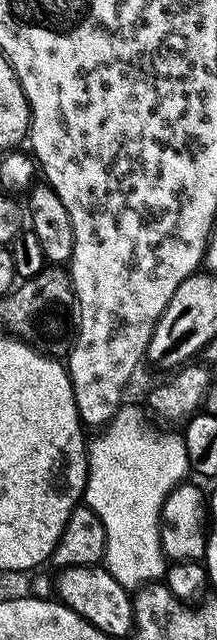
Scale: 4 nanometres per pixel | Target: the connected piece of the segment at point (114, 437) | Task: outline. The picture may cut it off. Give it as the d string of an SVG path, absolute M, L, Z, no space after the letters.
M123 408L89 443L88 457L90 475L86 481L85 505L96 512L107 533L106 560L104 568L124 589L137 592L144 586L153 586L165 579L168 559L162 552L162 513L168 496L174 489L191 477L186 439L181 433L167 432L157 425L146 423L147 415L138 410Z

